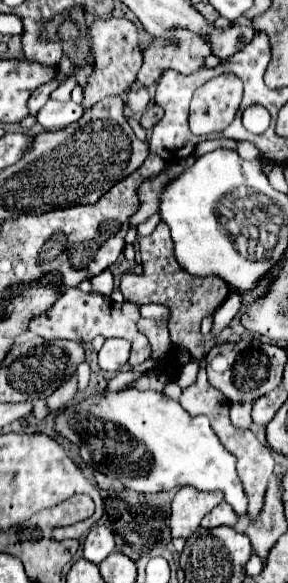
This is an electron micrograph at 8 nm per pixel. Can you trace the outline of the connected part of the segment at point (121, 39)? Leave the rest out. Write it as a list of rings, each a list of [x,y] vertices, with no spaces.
[[[99,19],[93,23],[89,37],[93,39],[91,49],[95,55],[97,69],[87,83],[83,107],[93,107],[97,101],[101,101],[107,95],[125,93],[131,87],[131,83],[135,81],[135,75],[137,75],[141,61],[143,61],[139,41],[137,41],[137,29],[127,19]]]

